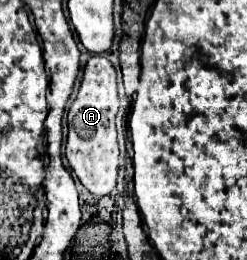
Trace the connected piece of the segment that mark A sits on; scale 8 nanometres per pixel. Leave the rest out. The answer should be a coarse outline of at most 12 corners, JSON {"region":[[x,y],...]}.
{"region":[[105,55],[85,65],[65,157],[97,197],[117,185],[119,95]]}

